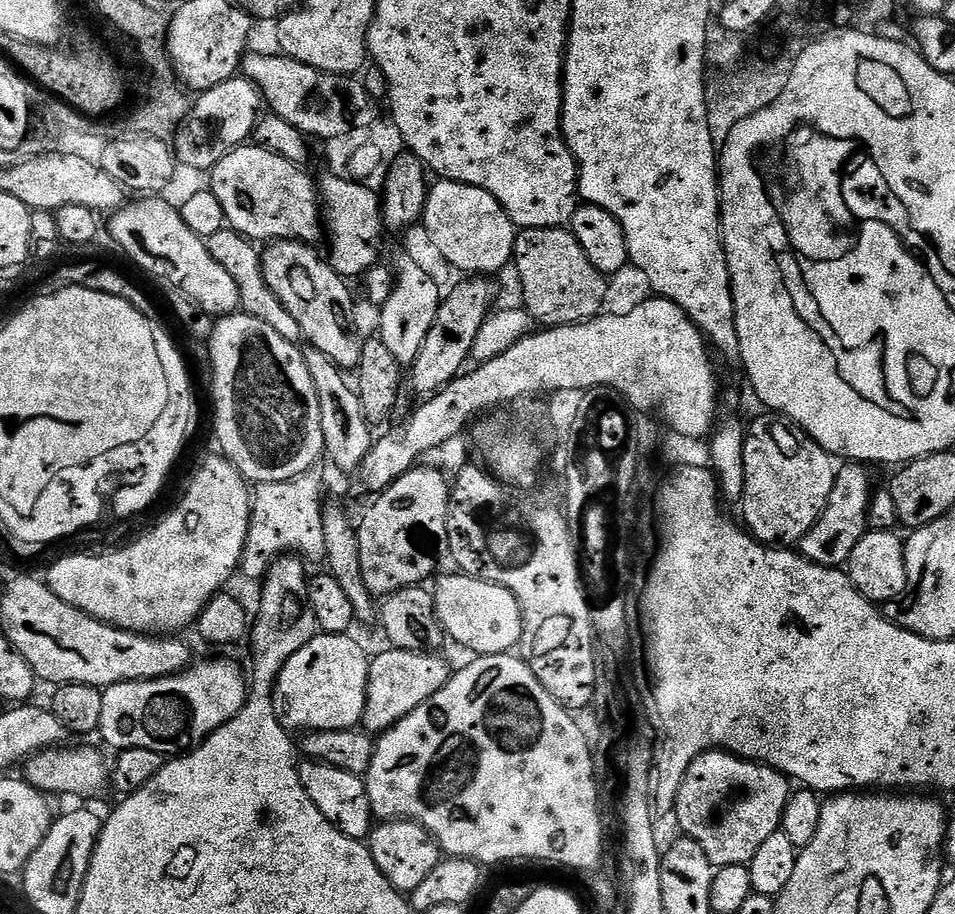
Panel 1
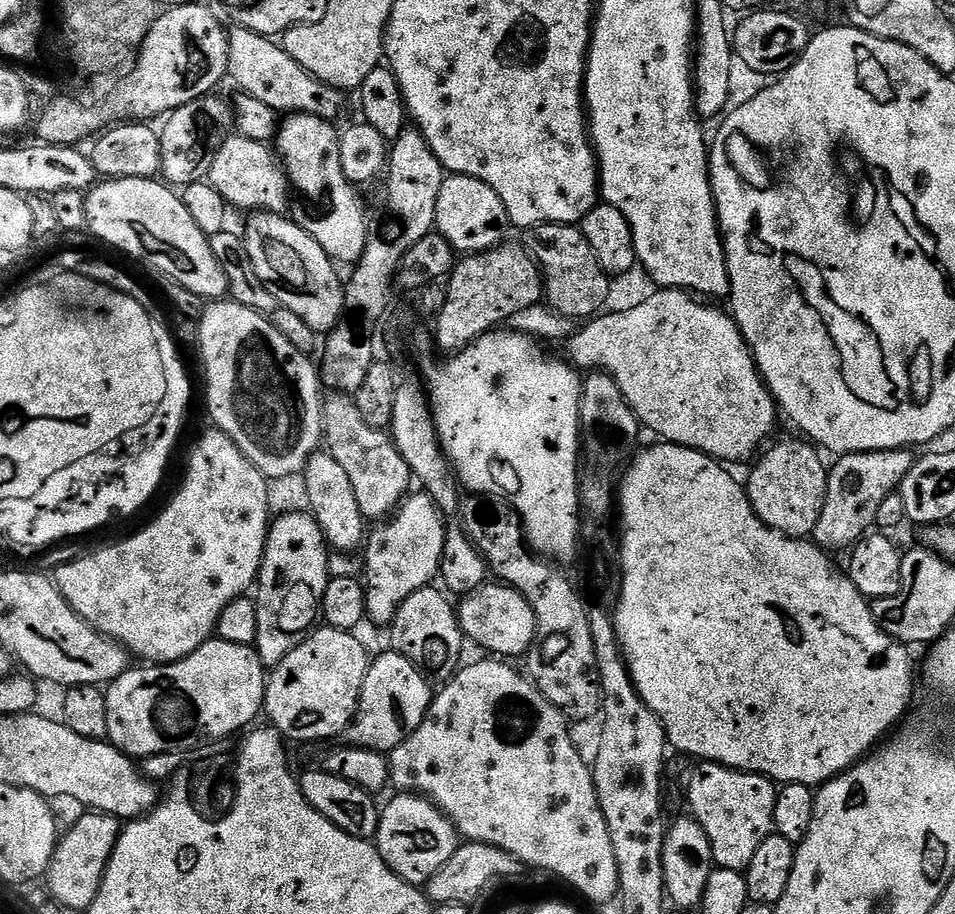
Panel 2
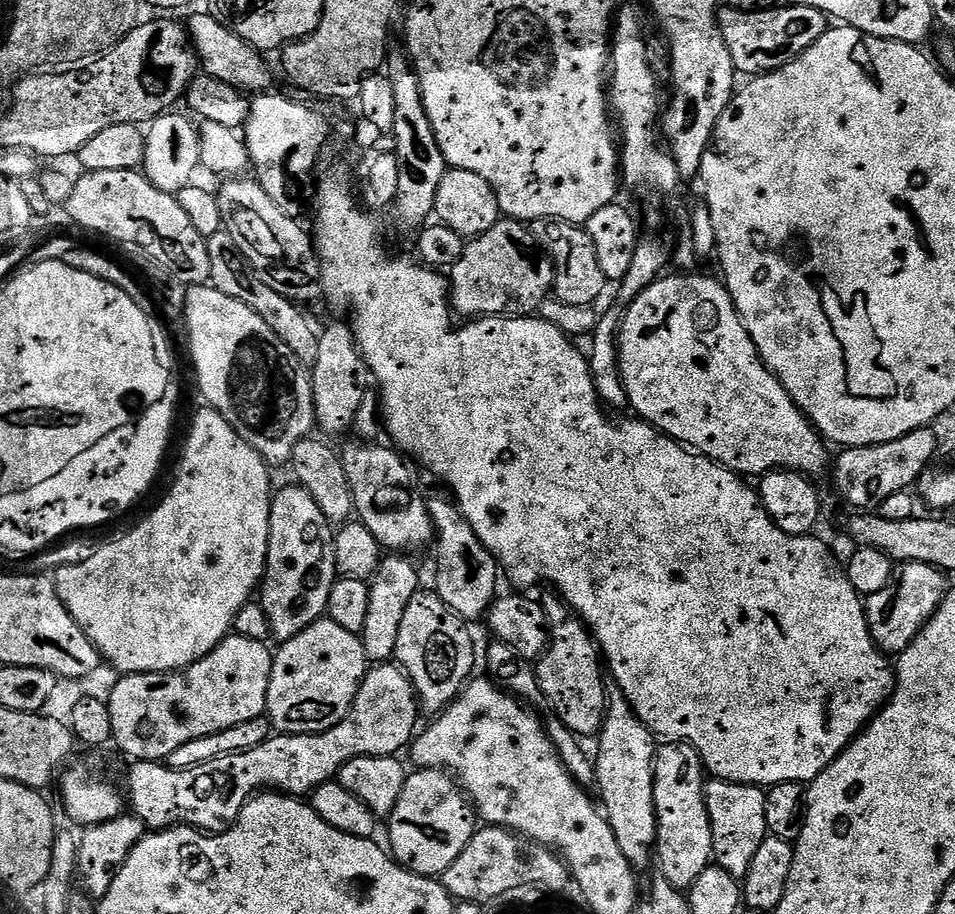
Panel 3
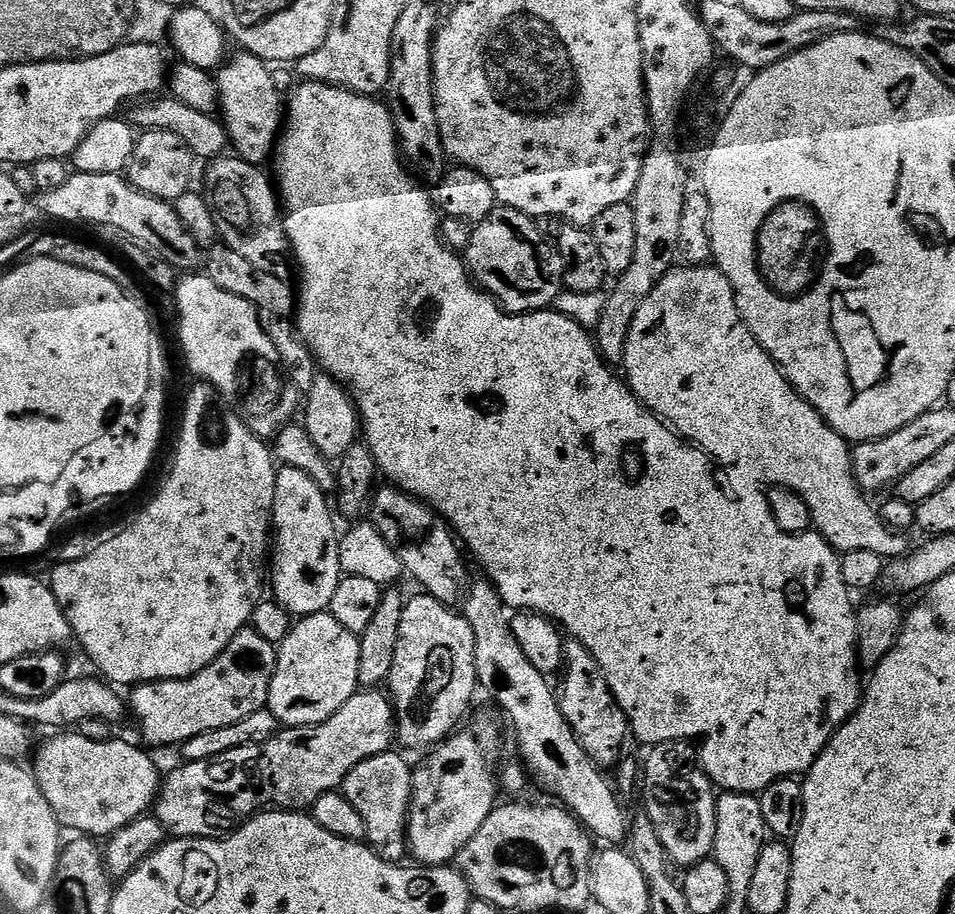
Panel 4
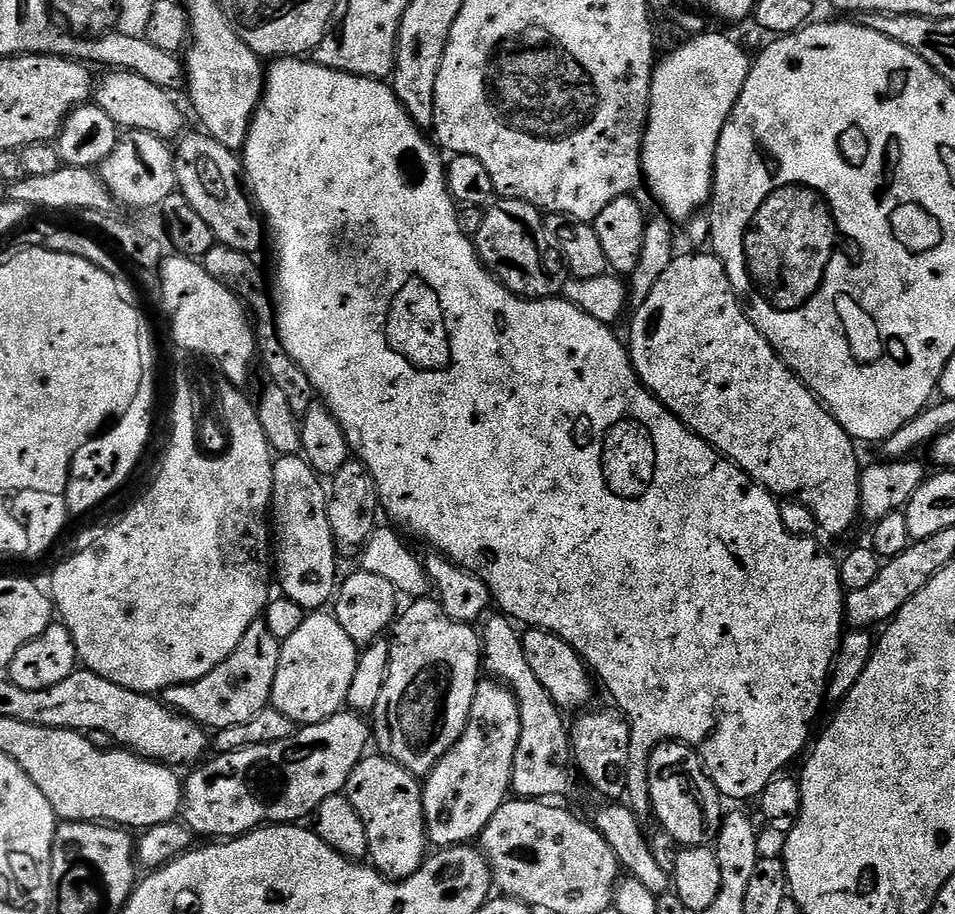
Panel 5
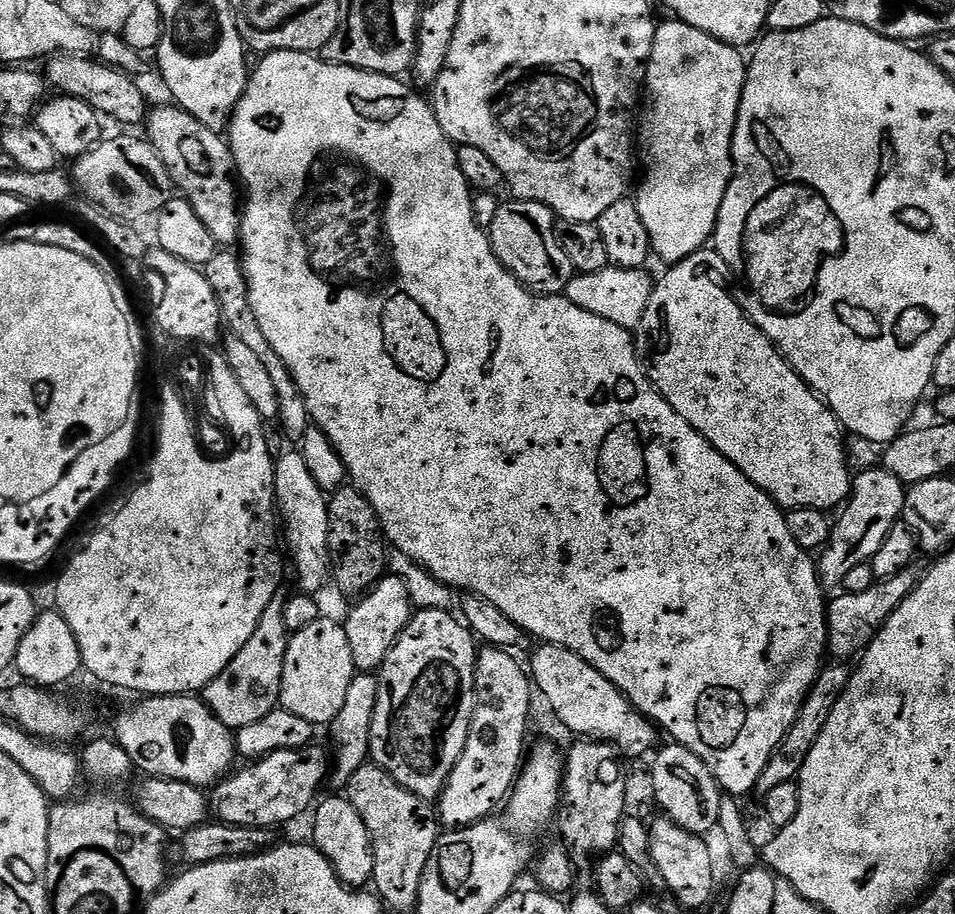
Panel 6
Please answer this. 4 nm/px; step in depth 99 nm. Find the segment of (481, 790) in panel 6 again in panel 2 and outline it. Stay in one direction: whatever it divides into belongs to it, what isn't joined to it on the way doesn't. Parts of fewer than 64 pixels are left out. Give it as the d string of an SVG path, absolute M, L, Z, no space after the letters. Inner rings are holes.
M396 794L388 805L383 805L374 843L386 866L390 866L398 878L424 886L434 873L450 862L462 840L451 820L427 796Z

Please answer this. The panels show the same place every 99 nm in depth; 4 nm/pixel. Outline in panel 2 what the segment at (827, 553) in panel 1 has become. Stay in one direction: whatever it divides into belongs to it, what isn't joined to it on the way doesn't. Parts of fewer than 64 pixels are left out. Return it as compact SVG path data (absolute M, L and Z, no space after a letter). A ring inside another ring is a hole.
M895 448L894 450L882 450L881 452L850 452L839 457L835 465L831 465L828 474L828 489L826 490L826 502L822 506L822 518L818 518L818 526L814 533L814 542L836 554L839 548L851 549L853 545L869 535L870 529L875 525L878 518L878 509L886 498L890 498L900 487L902 478L910 474L914 463L913 453L906 448Z

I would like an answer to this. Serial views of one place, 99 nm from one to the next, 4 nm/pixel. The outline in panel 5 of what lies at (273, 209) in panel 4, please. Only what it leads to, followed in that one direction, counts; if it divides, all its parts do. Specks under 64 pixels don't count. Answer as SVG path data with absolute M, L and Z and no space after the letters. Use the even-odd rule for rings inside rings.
M185 135L175 145L178 191L188 199L190 206L194 206L194 210L198 210L198 215L205 220L206 226L214 230L219 243L239 252L256 254L263 244L265 247L266 228L262 223L261 213L246 187L241 157L222 146L213 136L199 135Z

